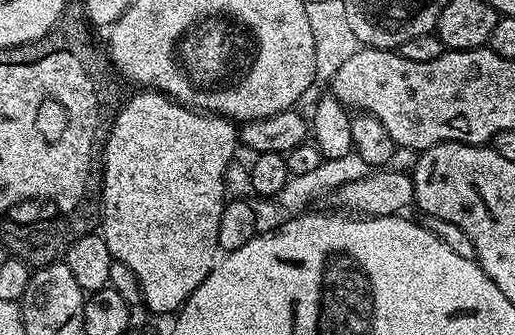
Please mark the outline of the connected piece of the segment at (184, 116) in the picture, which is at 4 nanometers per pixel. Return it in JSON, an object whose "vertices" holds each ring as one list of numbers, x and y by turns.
{"vertices":[[136,91,132,98,119,106,119,113,114,119,112,129,108,132,108,142,104,145,104,192,102,194,102,236,106,247,110,247,113,261,126,263,134,275,138,275,140,290,144,296,143,308,152,313,175,314,187,301,188,296,201,285,212,273,218,260,218,227,226,204,224,176,228,166,233,164,232,157,238,150,238,129,227,117,217,117,214,113,202,113,195,109,187,109,177,101,169,99,165,94,155,91]]}

